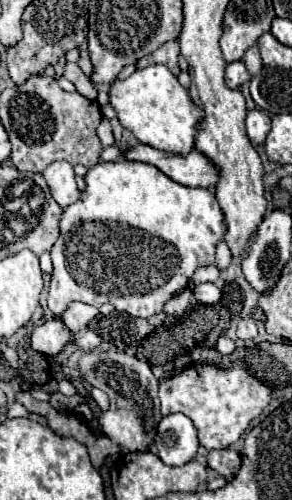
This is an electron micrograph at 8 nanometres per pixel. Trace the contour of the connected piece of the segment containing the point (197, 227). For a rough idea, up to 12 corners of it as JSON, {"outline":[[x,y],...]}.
{"outline":[[96,163],[64,209],[48,309],[162,311],[214,263],[214,193]]}

